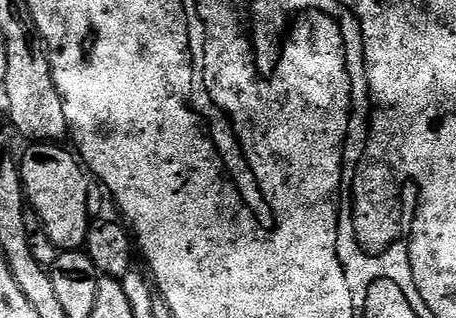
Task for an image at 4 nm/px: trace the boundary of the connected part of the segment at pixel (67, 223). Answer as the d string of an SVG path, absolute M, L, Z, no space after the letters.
M41 141L33 145L33 148L23 155L19 163L21 185L25 189L28 206L32 210L33 207L37 210L37 215L41 218L40 226L45 230L51 242L61 251L75 251L84 248L91 228L91 221L89 221L90 180L87 178L86 168L79 162L78 156L72 150L69 151L64 151L56 142Z

